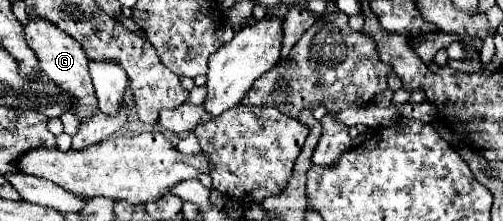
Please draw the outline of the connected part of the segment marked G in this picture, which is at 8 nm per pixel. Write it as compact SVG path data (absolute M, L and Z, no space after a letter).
M35 18L25 26L25 40L37 54L41 70L47 74L47 78L53 80L63 92L73 96L73 112L81 120L95 116L99 112L99 106L97 106L97 96L95 96L91 76L89 76L89 58L85 56L85 50L81 48L81 44L73 40L69 34L65 34L63 30L59 30L57 26L53 26L51 22L41 18Z

